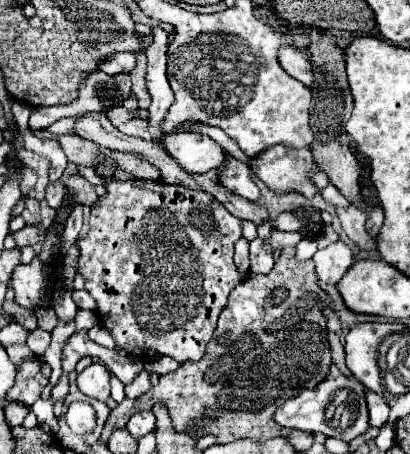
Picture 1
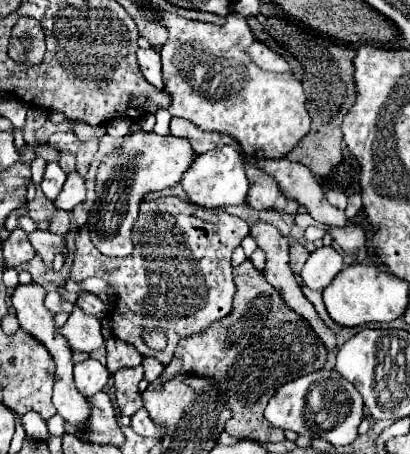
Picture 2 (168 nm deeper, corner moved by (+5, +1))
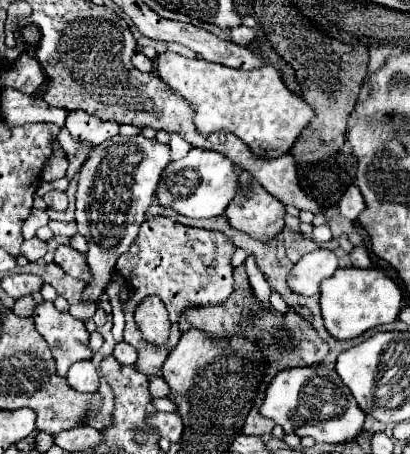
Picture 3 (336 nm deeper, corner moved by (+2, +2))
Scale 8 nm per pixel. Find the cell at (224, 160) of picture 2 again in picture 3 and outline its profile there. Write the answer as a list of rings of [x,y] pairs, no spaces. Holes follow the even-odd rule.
[[[193,148],[189,154],[181,160],[175,160],[163,170],[163,178],[159,180],[159,186],[155,190],[159,206],[173,208],[177,214],[183,214],[187,218],[213,218],[221,216],[235,196],[237,190],[237,166],[223,158],[219,152],[205,150],[205,148]]]

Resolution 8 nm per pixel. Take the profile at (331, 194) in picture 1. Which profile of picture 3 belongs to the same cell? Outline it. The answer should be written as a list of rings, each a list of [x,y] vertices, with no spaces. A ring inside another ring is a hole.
[[[351,184],[347,188],[347,192],[343,194],[341,202],[339,202],[339,208],[341,208],[341,214],[349,220],[357,220],[357,216],[361,214],[361,210],[365,210],[365,198],[359,190],[359,186]]]

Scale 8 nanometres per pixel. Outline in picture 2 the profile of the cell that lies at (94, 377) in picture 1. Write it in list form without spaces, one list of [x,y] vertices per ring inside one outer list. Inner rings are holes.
[[[86,359],[78,365],[74,365],[76,387],[86,397],[92,397],[98,391],[102,391],[102,387],[108,383],[108,377],[110,377],[108,369],[96,359]]]

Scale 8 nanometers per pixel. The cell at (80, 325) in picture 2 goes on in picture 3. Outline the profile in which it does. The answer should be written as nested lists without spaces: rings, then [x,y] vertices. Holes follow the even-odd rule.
[[[113,136],[99,146],[91,146],[87,160],[79,170],[77,182],[77,230],[87,240],[87,264],[91,268],[93,282],[83,292],[83,302],[95,302],[115,268],[117,258],[129,250],[135,240],[145,210],[151,206],[155,186],[159,184],[163,168],[171,162],[169,146],[145,136]]]

